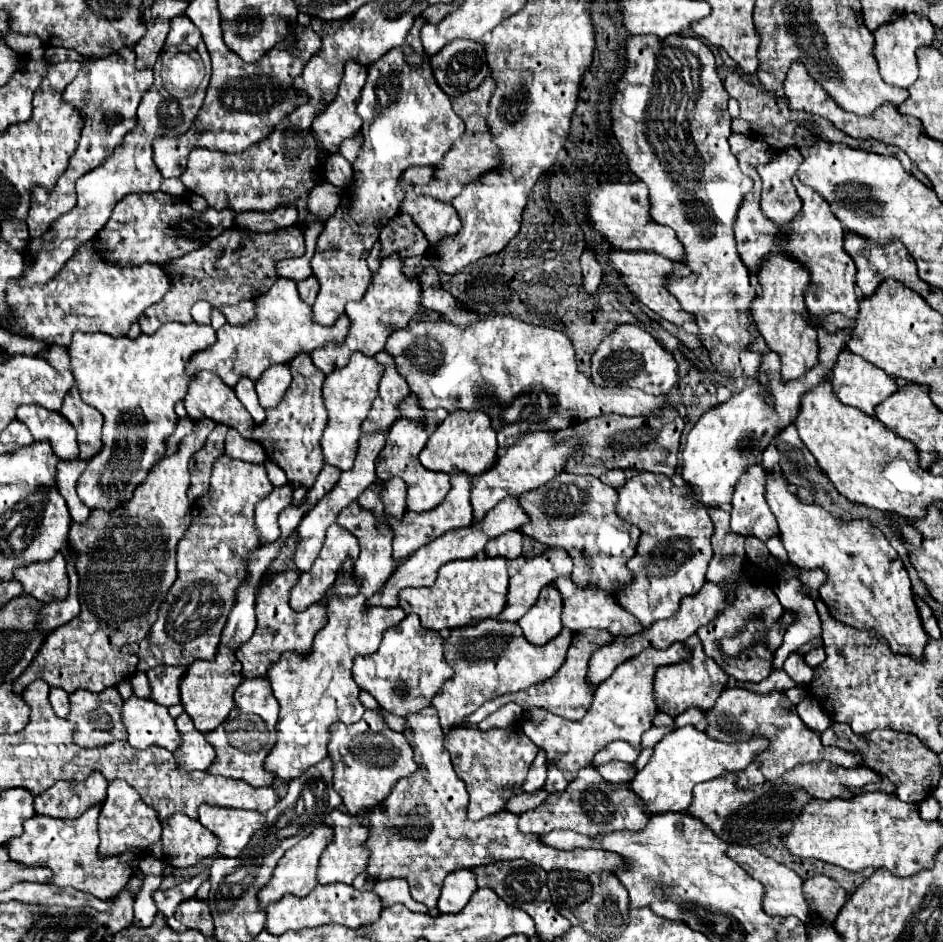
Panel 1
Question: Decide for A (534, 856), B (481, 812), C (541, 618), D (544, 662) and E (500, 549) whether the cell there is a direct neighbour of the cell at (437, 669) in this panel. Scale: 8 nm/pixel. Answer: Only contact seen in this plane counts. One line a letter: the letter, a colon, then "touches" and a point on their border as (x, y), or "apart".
A: touches (419, 710)
B: apart
C: apart
D: touches (449, 665)
E: apart

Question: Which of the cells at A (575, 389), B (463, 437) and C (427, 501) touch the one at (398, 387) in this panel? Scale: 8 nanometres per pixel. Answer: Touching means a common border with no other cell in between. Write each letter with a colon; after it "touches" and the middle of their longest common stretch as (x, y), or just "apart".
A: touches (397, 370)
B: apart
C: touches (393, 423)

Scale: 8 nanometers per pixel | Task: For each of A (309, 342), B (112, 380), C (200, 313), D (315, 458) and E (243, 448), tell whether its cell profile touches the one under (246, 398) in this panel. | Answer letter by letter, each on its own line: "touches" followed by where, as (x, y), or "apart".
A: touches (243, 378)
B: apart
C: apart
D: touches (264, 419)
E: apart

